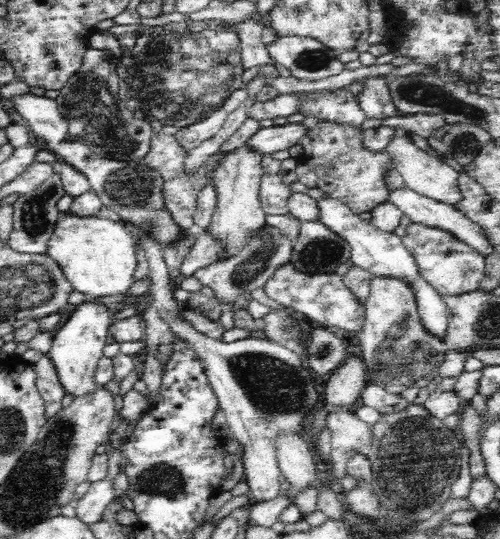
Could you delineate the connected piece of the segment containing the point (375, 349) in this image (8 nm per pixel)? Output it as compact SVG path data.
M372 275L370 294L365 301L365 319L357 339L369 372L370 383L380 383L391 394L408 387L423 387L435 378L448 350L443 341L427 333L421 323L414 288L406 278Z

